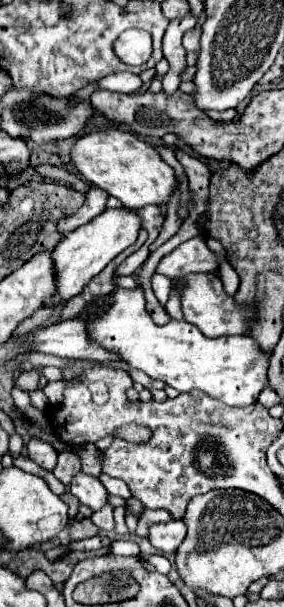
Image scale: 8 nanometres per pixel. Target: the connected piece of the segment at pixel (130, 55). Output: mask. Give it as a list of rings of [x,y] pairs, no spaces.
[[[128,29],[116,39],[114,51],[124,63],[144,63],[152,53],[152,39],[146,31]]]

